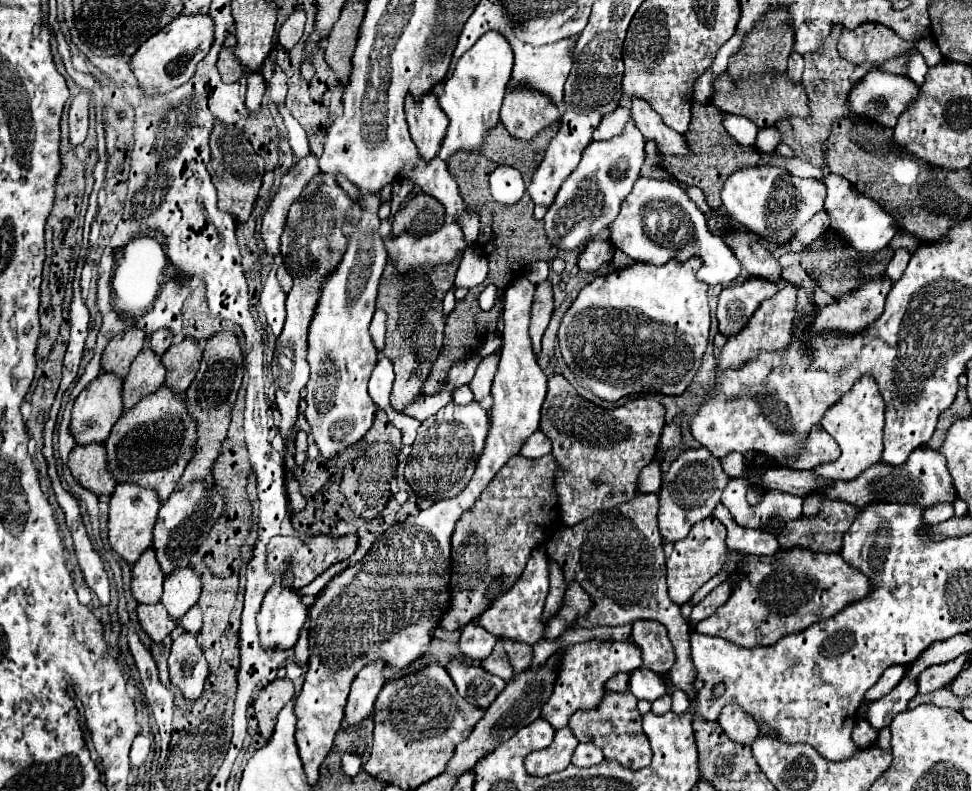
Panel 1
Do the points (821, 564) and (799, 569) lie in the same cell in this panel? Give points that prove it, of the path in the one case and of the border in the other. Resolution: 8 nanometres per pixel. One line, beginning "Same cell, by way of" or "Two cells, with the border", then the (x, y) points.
Same cell, by way of (810, 564)

